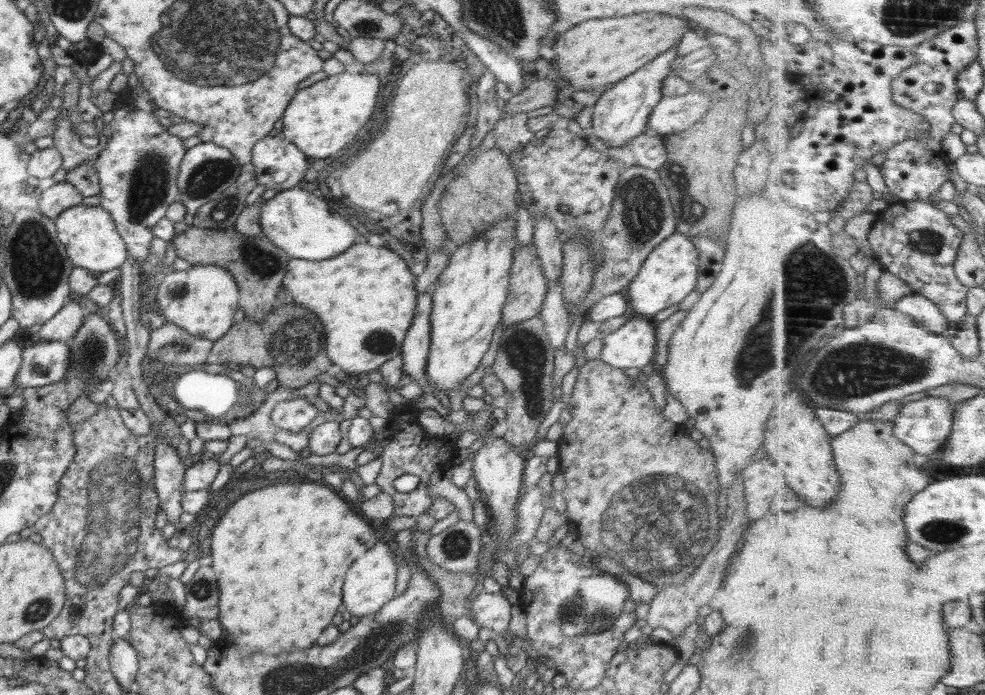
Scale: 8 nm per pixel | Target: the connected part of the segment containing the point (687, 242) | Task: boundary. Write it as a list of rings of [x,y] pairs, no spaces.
[[[676,232],[652,250],[624,292],[632,310],[650,319],[658,312],[680,304],[695,290],[699,268],[696,245],[697,243]]]

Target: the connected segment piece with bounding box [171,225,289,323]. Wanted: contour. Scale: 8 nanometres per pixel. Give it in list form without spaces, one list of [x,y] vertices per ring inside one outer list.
[[[193,225],[180,234],[175,234],[171,241],[176,250],[176,256],[187,260],[192,265],[216,265],[225,268],[236,281],[240,300],[238,307],[246,313],[245,318],[254,323],[262,323],[272,311],[278,298],[282,279],[288,272],[288,254],[272,245],[266,236],[246,237],[236,231],[197,228]]]

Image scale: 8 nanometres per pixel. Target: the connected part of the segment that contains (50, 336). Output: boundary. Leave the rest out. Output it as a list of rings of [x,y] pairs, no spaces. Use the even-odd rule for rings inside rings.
[[[70,300],[56,316],[42,325],[40,331],[36,333],[36,338],[44,341],[68,342],[79,331],[88,314],[90,311]]]

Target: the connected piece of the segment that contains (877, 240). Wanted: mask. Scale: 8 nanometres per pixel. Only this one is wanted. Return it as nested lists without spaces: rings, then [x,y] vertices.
[[[946,182],[940,192],[922,201],[900,200],[879,213],[869,234],[871,249],[877,260],[886,268],[903,278],[914,293],[925,294],[934,301],[951,326],[958,326],[969,314],[969,287],[959,279],[955,266],[966,235],[952,224],[950,214],[936,208],[936,202],[954,201],[958,194],[954,182]]]

